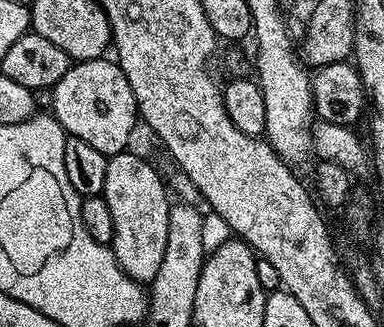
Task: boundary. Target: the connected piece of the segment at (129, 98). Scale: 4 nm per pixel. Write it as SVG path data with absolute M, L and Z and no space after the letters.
M100 57L72 62L65 77L51 88L51 111L70 138L85 141L85 145L93 145L97 153L110 157L128 150L130 143L127 142L137 124L137 108L133 89L129 89L129 81L125 81L125 73L118 62L108 59Z

